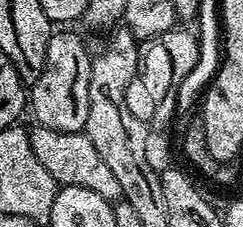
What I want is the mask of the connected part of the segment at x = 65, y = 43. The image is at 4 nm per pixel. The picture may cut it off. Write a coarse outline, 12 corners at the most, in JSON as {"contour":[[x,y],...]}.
{"contour":[[72,28],[46,44],[30,114],[83,131],[92,54]]}

